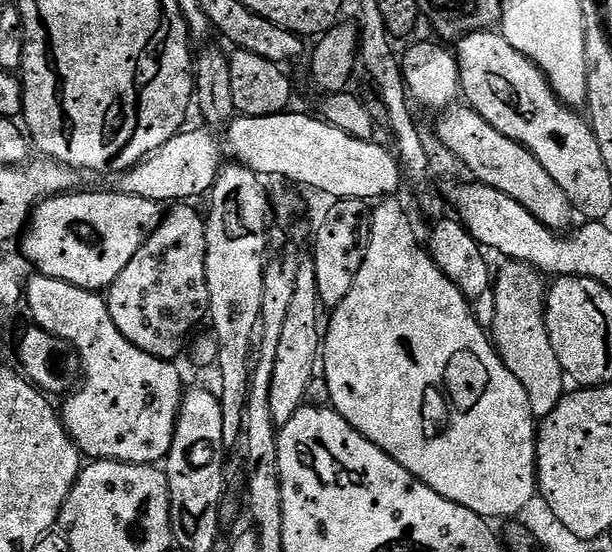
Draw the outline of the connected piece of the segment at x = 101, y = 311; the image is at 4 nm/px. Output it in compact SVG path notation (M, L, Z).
M30 273L25 279L23 287L24 305L29 305L29 314L33 317L32 325L39 330L46 330L55 336L59 336L63 340L67 340L67 344L71 344L77 352L77 358L81 361L81 374L79 385L64 399L65 407L60 407L59 413L62 422L65 423L65 431L68 432L71 440L81 451L82 455L89 460L104 460L106 462L130 462L136 466L148 466L150 464L160 463L168 458L169 449L175 440L175 428L177 427L177 417L181 411L181 399L183 397L183 385L181 386L181 374L176 370L172 361L156 358L147 352L143 352L143 348L135 348L135 344L131 344L131 340L127 340L127 336L123 336L123 332L119 332L119 328L115 328L115 320L111 320L111 312L109 311L108 301L96 290L84 290L75 284L67 284L67 280L55 280L46 274Z

